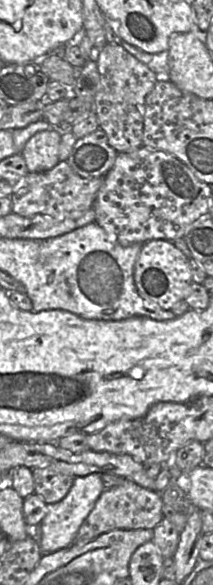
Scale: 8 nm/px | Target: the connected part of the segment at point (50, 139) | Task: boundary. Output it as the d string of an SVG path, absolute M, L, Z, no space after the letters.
M55 129L35 133L21 151L29 172L52 169L59 162L61 133Z

